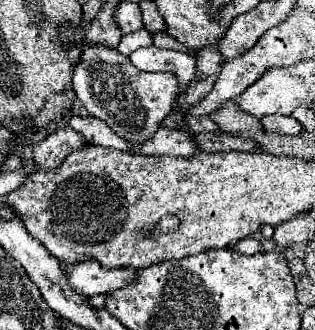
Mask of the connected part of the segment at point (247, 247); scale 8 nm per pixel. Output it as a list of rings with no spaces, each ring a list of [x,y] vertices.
[[[244,238],[244,240],[240,240],[236,246],[234,246],[234,250],[238,250],[238,252],[242,252],[242,254],[256,254],[256,252],[262,252],[262,244],[256,240],[256,238]]]

